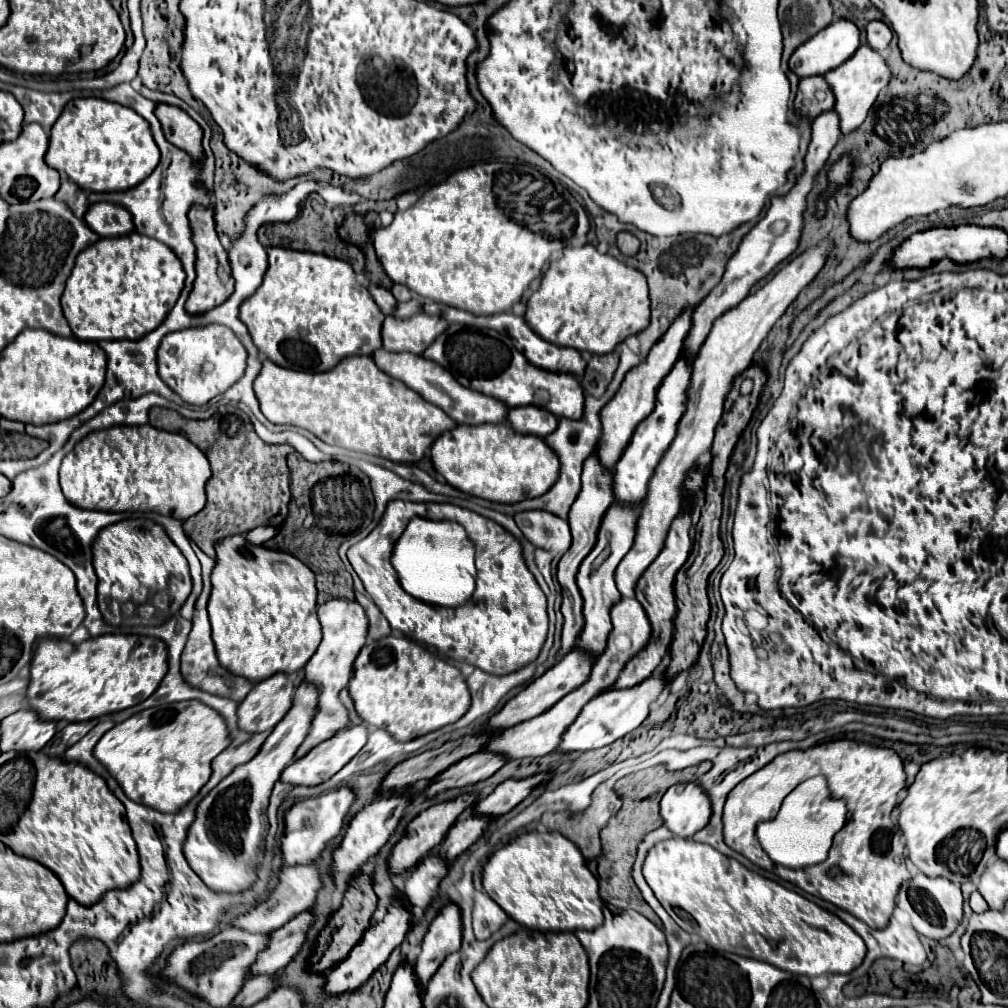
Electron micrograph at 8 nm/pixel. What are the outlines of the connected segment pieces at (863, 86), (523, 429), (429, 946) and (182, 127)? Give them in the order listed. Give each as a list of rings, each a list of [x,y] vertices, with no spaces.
[[[864,44],[852,58],[848,58],[842,66],[830,70],[824,78],[834,90],[834,96],[836,96],[834,110],[840,116],[840,130],[842,130],[842,134],[846,134],[846,132],[852,132],[854,128],[858,128],[866,120],[872,104],[876,102],[880,90],[888,86],[892,74],[890,74],[890,66],[886,66],[884,56],[880,52],[876,52],[870,44]]]
[[[538,406],[510,408],[508,422],[518,434],[534,434],[540,438],[550,436],[558,428],[558,418]]]
[[[448,904],[430,924],[430,930],[424,936],[422,950],[414,964],[414,972],[418,976],[422,990],[426,988],[428,980],[438,970],[438,966],[444,962],[444,958],[460,948],[460,942],[460,910],[454,904]]]
[[[158,104],[156,116],[170,144],[186,150],[186,154],[190,154],[194,162],[202,162],[206,158],[202,148],[202,128],[184,110],[168,104]]]

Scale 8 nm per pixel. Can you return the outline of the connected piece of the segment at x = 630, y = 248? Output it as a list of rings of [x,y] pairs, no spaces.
[[[620,232],[618,234],[618,248],[624,256],[634,256],[640,250],[640,240],[630,232]]]

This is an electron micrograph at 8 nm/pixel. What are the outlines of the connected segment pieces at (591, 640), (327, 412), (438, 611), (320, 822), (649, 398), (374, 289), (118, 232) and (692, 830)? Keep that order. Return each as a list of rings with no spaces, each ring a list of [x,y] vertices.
[[[612,504],[602,518],[602,526],[598,530],[598,540],[596,540],[594,548],[582,560],[578,574],[576,574],[578,588],[584,598],[584,628],[578,638],[578,646],[586,646],[586,650],[594,650],[594,660],[600,658],[602,650],[606,650],[606,638],[612,630],[610,606],[614,606],[622,598],[614,584],[614,570],[634,542],[634,528],[636,528],[638,512],[640,512],[640,508]]]
[[[346,356],[332,370],[316,374],[294,372],[264,360],[258,380],[254,380],[254,394],[272,424],[300,426],[326,444],[406,464],[418,462],[434,438],[456,426],[444,410],[384,374],[370,356]]]
[[[392,500],[378,526],[348,550],[348,560],[354,572],[360,576],[366,592],[378,604],[388,624],[410,640],[434,646],[446,658],[472,664],[496,676],[510,674],[536,660],[548,632],[546,596],[524,564],[520,542],[500,524],[472,510],[458,508],[452,512],[452,516],[450,512],[448,516],[444,512],[436,512],[434,518],[452,518],[470,534],[476,546],[478,576],[476,590],[468,604],[460,608],[428,604],[416,600],[414,596],[406,594],[402,586],[398,586],[398,574],[394,574],[394,566],[390,562],[390,554],[394,554],[394,542],[398,542],[398,534],[406,530],[406,522],[410,522],[414,514],[430,518],[430,508],[424,504]]]
[[[342,786],[338,790],[332,790],[328,794],[306,798],[300,802],[294,802],[292,808],[286,810],[284,820],[284,838],[282,838],[282,868],[286,866],[298,866],[298,862],[314,862],[318,860],[320,852],[342,830],[342,820],[354,800],[354,794],[350,788]]]
[[[684,310],[674,324],[670,326],[670,330],[652,346],[646,362],[634,366],[634,370],[626,372],[626,378],[620,386],[620,390],[616,392],[616,396],[600,410],[600,422],[602,422],[602,434],[600,440],[596,444],[598,450],[598,462],[602,462],[602,466],[610,466],[614,468],[614,464],[618,462],[618,458],[622,456],[624,448],[628,446],[634,426],[638,426],[638,422],[642,422],[650,410],[654,410],[654,394],[658,392],[658,386],[662,384],[662,378],[670,372],[670,366],[674,366],[674,362],[678,360],[678,354],[682,350],[682,342],[690,330],[690,310]]]
[[[370,284],[368,290],[370,290],[370,296],[374,298],[374,302],[380,306],[380,310],[386,316],[392,314],[392,310],[396,308],[396,298],[392,296],[392,292],[386,290],[386,288],[382,288],[382,286],[376,286],[376,284]]]
[[[100,202],[92,204],[84,214],[84,222],[102,238],[106,236],[124,236],[134,230],[130,212],[118,204]]]
[[[676,784],[666,790],[660,800],[664,826],[680,838],[690,838],[708,824],[712,814],[708,794],[696,784]]]

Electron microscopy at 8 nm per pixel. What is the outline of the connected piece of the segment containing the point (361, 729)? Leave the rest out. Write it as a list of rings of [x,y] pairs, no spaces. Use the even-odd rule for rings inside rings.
[[[362,724],[346,726],[344,734],[334,734],[326,742],[320,742],[306,754],[306,758],[298,758],[284,768],[282,780],[290,784],[316,786],[328,778],[332,778],[360,748],[366,744],[368,732]]]

